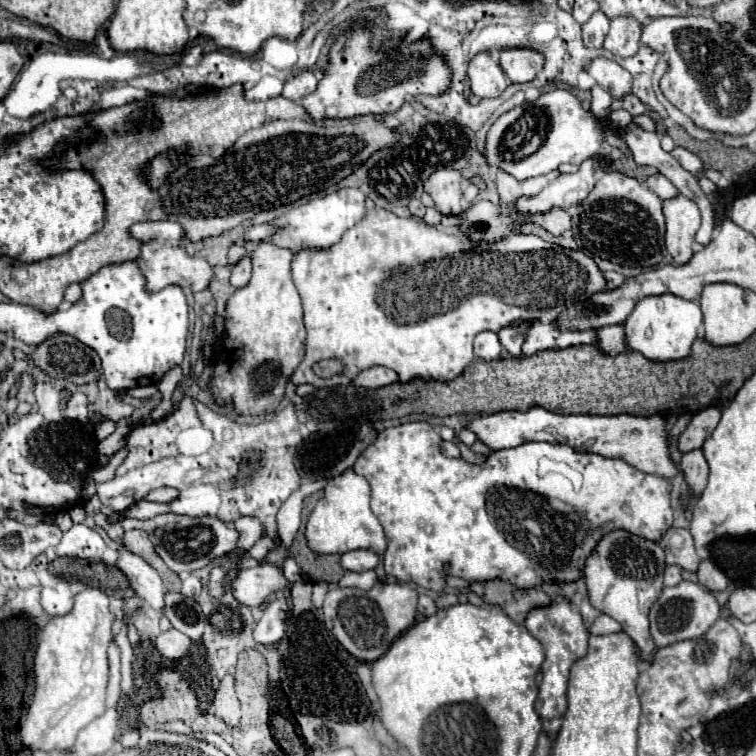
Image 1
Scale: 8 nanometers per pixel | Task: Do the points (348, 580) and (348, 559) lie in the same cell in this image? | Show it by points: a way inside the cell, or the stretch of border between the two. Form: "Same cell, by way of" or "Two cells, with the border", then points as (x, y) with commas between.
Two cells, with the border (345, 571), (378, 571)

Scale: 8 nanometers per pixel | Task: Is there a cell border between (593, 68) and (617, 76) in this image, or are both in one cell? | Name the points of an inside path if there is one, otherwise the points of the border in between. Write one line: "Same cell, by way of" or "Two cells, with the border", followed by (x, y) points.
Same cell, by way of (609, 71)

